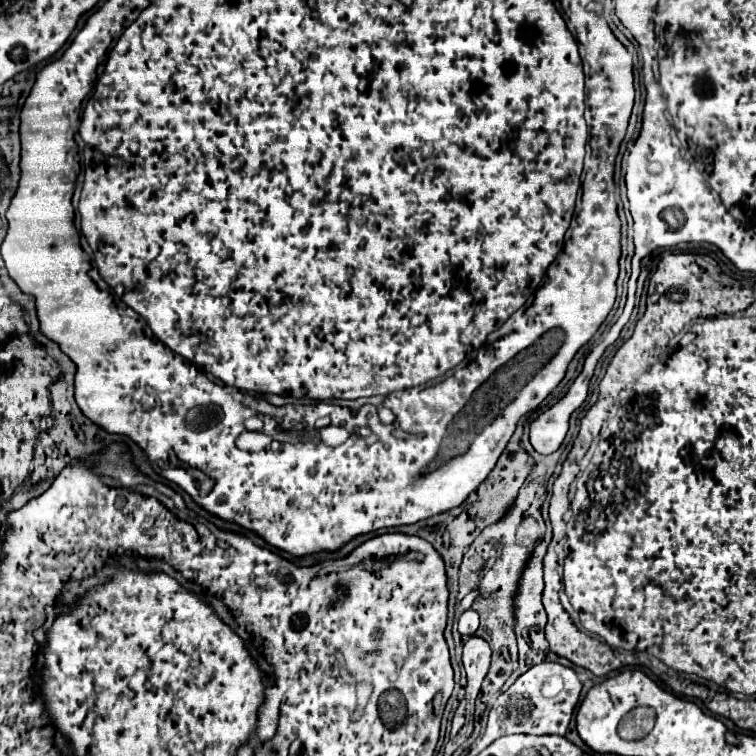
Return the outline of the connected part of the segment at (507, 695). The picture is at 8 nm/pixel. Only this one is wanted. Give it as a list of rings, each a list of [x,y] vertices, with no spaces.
[[[542,662],[532,666],[506,692],[498,696],[488,716],[486,734],[482,736],[474,752],[482,752],[486,746],[490,746],[496,738],[504,734],[566,734],[572,712],[580,700],[580,692],[582,682],[572,668],[566,668],[556,662]]]

